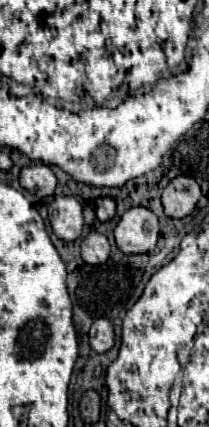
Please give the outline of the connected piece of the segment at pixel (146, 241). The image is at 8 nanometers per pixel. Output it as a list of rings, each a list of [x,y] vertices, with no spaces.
[[[132,207],[122,215],[114,229],[116,247],[128,255],[148,253],[156,249],[158,233],[156,215],[146,207]]]

